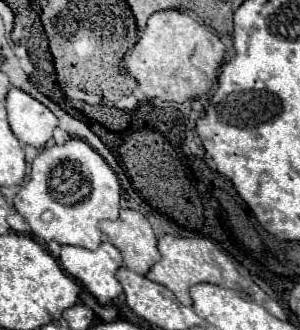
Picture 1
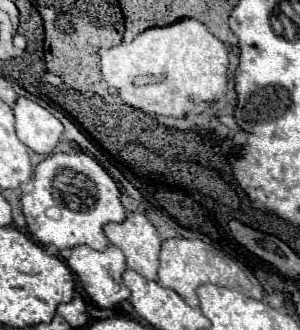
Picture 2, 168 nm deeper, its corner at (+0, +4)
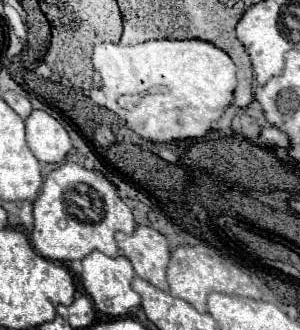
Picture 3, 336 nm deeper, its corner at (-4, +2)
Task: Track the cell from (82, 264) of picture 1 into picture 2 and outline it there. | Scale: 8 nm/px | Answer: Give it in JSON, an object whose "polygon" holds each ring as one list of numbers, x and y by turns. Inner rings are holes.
{"polygon":[[76,246,76,248,72,248,72,256,68,260,68,266,82,282,86,294,100,308,112,308,130,296,130,290,122,284,122,272,126,270,126,260,124,260,122,250,116,246,108,246,104,252,98,252,90,246]]}

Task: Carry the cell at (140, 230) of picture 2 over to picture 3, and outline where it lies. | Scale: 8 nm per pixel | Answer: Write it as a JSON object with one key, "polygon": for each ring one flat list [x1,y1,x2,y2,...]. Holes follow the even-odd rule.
{"polygon":[[136,226,132,234,116,232,120,252,132,262,134,278,144,278,160,290,168,290,166,266,170,260,168,240,150,226]]}

